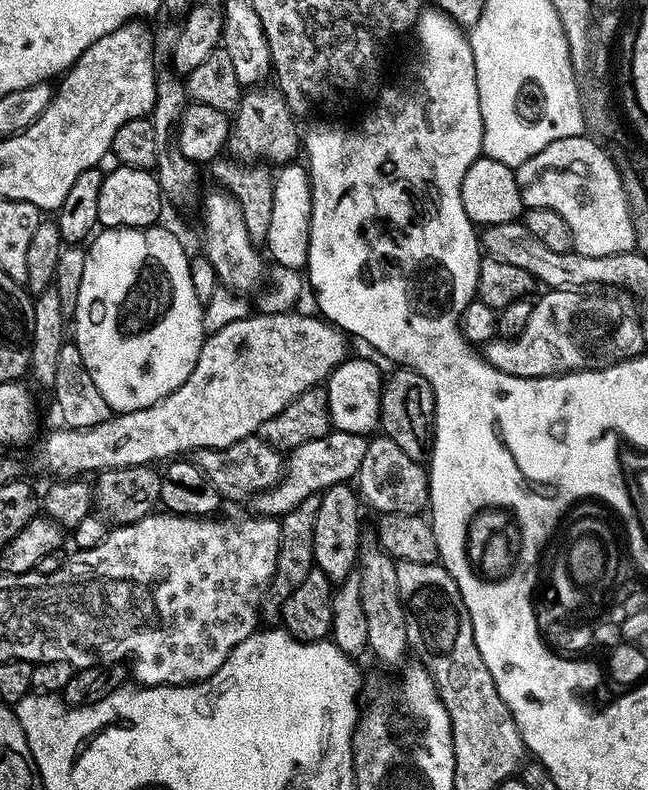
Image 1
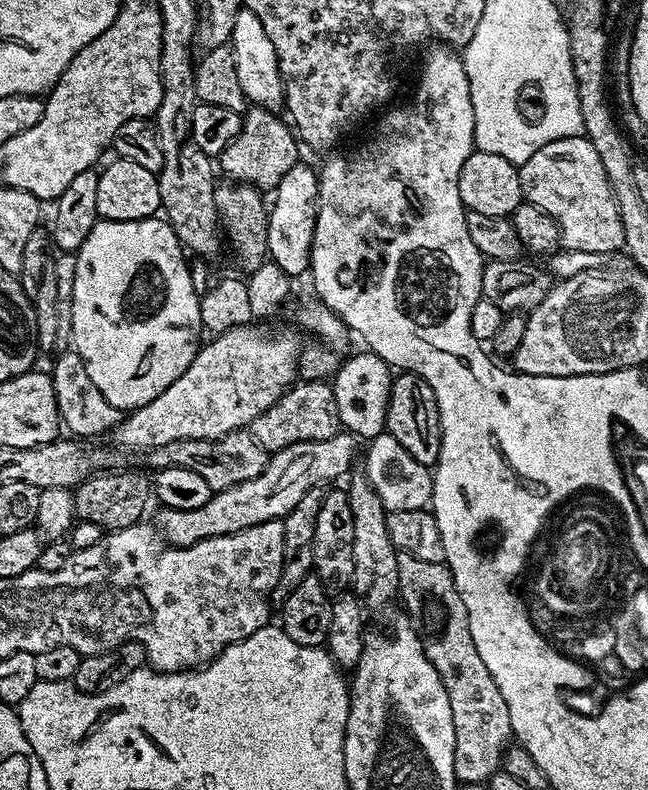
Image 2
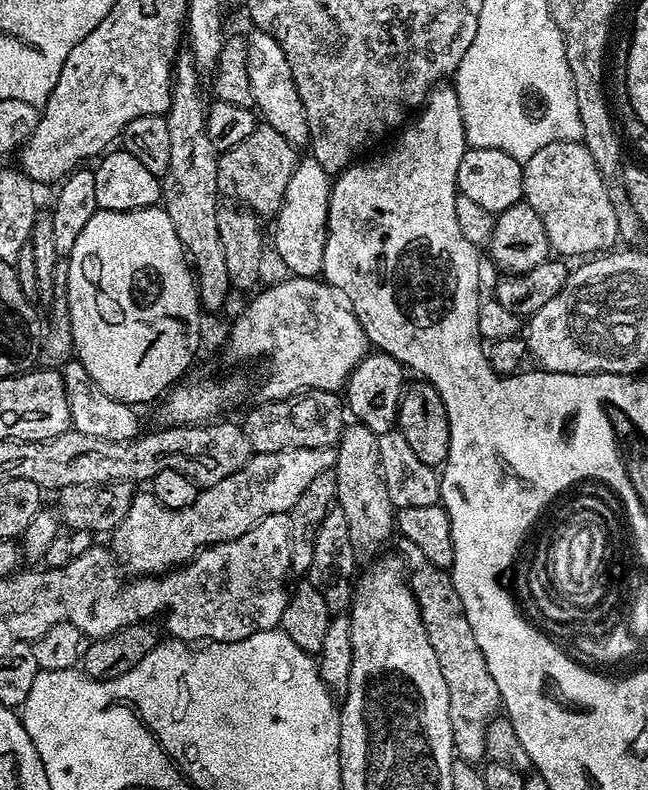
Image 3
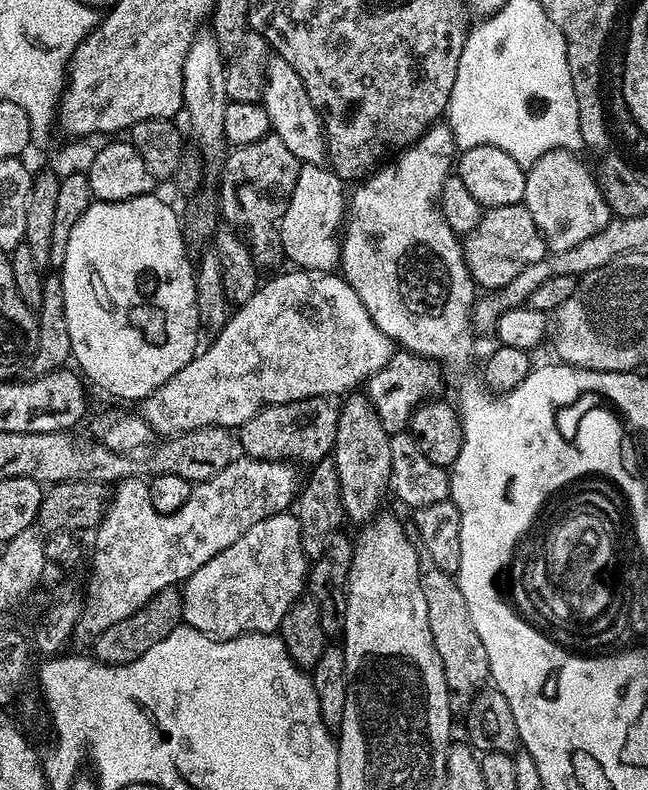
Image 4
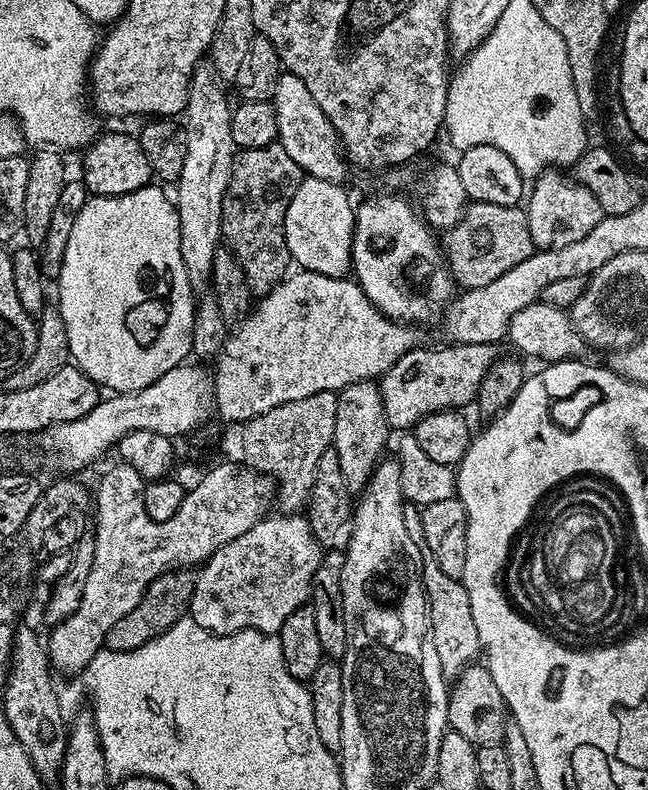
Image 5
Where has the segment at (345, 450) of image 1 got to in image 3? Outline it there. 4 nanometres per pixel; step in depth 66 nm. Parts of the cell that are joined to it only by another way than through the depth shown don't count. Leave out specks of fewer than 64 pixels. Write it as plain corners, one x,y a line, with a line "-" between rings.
291,448
277,452
255,453
242,466
242,470
234,470
230,478
222,478
222,482
214,482
214,486
201,488
197,491
194,502
190,506
182,506
182,510
174,510
162,506
158,498
154,498
151,490
137,491
130,502
130,510
126,510
126,518
111,533
110,548
118,557
119,563
132,574
163,574
173,571
190,560
195,560
199,552
205,548
213,548
216,544
230,542
242,538
258,522
270,518
270,514
287,514
291,512
294,502
302,498
302,490
310,486
313,478
318,474
331,472
336,467
336,450
330,448

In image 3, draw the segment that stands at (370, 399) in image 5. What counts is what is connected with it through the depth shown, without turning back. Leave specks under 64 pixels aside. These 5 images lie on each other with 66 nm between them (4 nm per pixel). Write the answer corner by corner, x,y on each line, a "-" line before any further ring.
352,422
345,427
336,450
336,504
346,514
350,546
354,546
357,565
367,566
385,551
384,543
394,536
397,509
390,502
386,482
380,473
379,436
365,424

